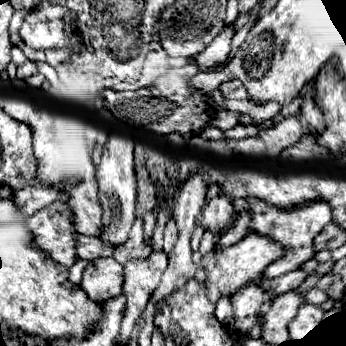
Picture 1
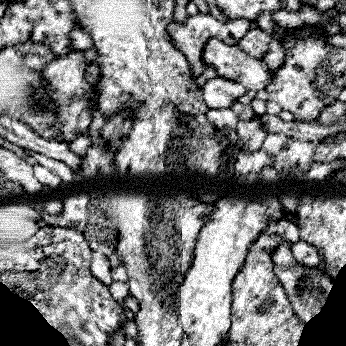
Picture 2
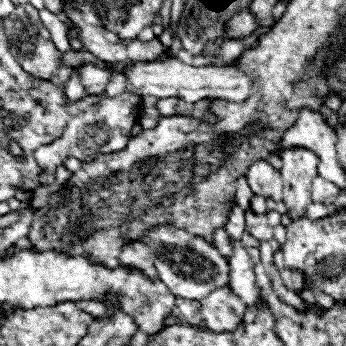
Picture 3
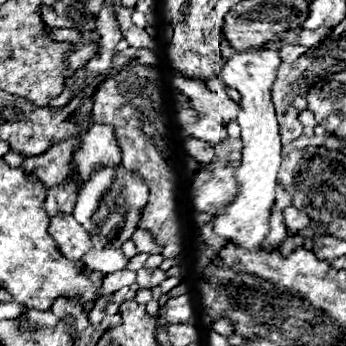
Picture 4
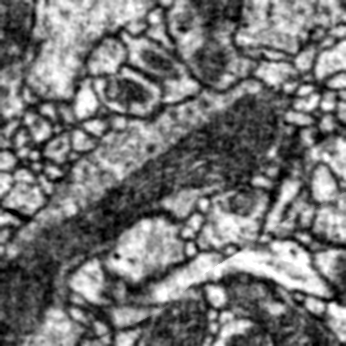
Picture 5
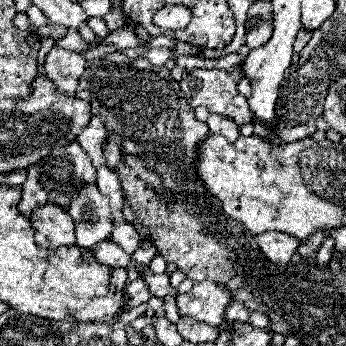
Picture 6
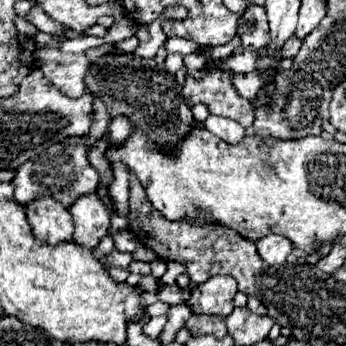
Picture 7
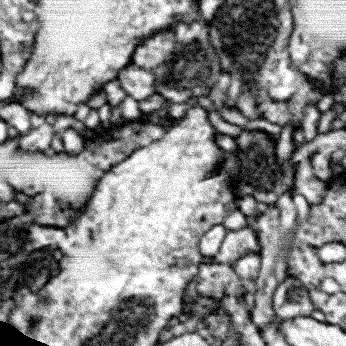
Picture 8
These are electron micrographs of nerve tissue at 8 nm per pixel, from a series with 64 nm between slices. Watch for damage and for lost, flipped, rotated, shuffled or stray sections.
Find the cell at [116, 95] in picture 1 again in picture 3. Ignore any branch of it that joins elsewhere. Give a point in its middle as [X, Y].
[101, 123]

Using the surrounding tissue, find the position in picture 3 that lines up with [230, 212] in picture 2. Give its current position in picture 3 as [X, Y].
[118, 276]

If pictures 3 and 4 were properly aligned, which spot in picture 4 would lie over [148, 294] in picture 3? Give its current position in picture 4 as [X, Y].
[71, 159]

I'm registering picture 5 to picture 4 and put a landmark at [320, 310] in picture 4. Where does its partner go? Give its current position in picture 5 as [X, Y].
[15, 338]

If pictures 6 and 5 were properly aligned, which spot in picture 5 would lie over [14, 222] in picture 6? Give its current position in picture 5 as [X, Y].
[111, 21]

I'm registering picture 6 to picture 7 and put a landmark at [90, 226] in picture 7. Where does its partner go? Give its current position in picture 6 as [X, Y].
[95, 226]

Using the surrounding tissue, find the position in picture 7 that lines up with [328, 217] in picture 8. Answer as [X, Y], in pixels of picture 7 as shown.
[170, 18]

